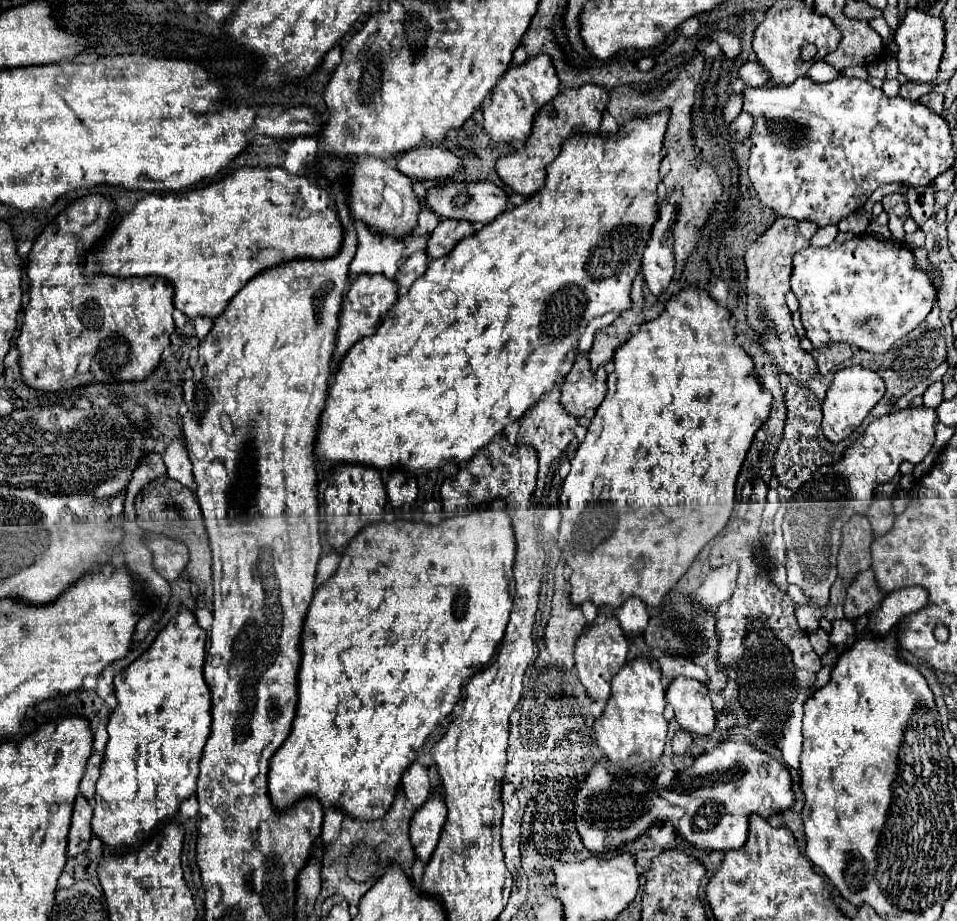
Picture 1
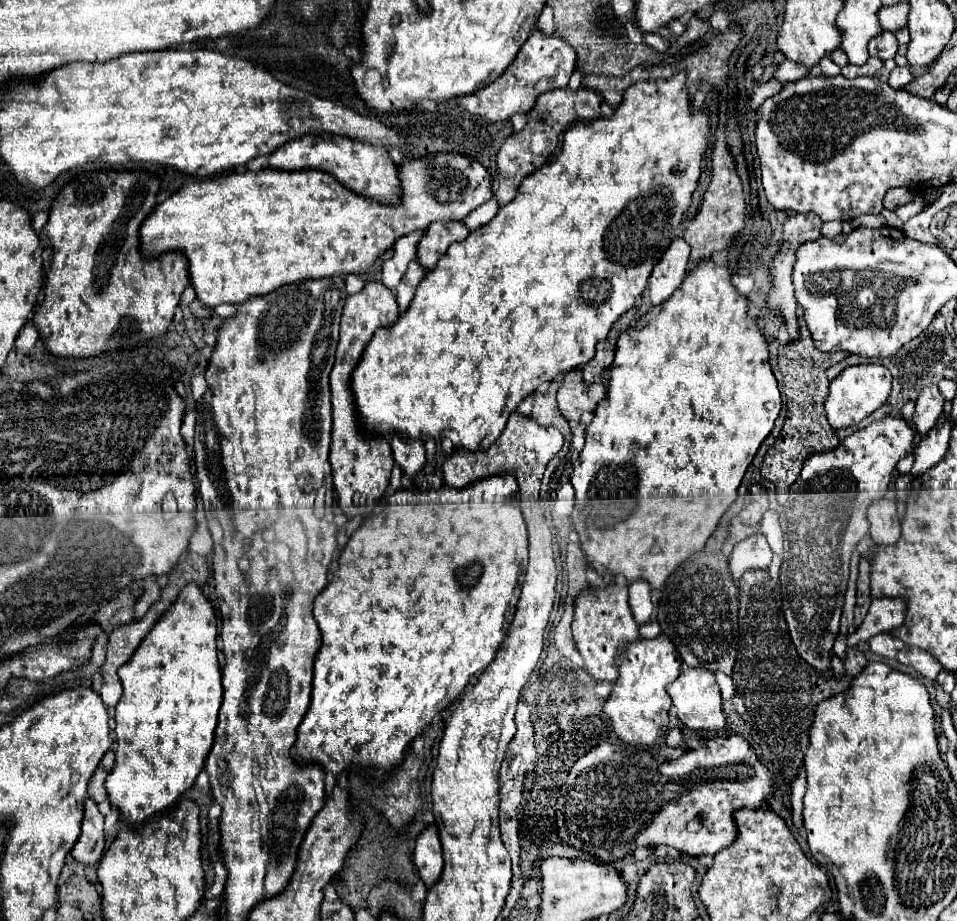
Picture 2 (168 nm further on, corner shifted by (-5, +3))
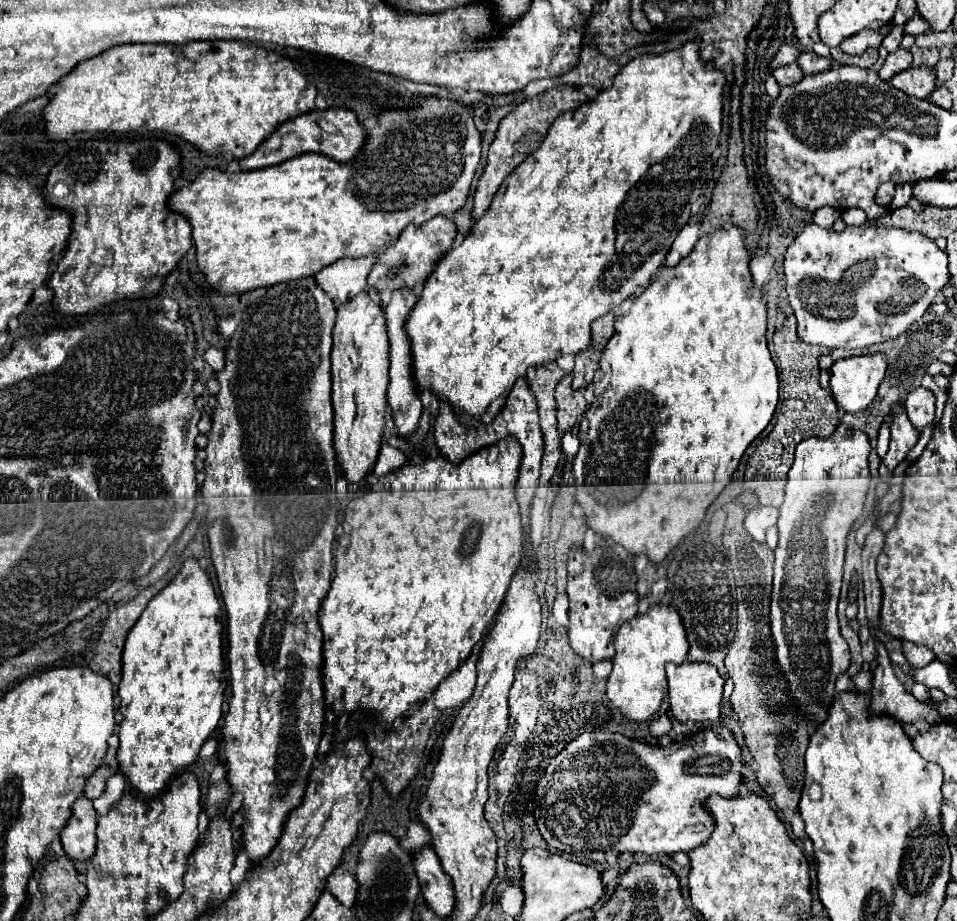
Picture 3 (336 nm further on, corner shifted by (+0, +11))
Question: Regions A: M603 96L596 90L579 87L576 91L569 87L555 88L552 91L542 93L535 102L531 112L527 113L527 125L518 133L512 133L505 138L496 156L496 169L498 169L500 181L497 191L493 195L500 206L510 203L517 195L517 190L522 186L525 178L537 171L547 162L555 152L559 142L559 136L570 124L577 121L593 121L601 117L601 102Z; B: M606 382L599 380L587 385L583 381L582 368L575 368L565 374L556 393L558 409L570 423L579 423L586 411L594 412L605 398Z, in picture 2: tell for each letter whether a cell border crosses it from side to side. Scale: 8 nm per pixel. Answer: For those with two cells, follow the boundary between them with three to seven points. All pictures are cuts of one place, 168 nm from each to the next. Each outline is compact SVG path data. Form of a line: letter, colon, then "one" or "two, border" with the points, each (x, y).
A: one
B: one

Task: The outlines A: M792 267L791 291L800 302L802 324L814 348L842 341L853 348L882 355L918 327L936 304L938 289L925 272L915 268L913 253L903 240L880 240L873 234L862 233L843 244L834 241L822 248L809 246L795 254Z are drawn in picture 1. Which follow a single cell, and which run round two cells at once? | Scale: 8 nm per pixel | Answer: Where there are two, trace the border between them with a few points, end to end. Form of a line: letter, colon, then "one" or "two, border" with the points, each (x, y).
A: one

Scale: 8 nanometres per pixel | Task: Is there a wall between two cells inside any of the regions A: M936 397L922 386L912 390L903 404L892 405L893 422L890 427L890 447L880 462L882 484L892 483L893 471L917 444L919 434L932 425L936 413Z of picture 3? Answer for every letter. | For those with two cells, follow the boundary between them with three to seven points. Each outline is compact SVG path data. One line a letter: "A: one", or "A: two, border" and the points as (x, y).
A: two, border (903, 404), (905, 415), (919, 433)

